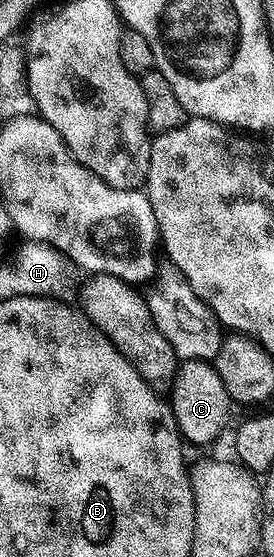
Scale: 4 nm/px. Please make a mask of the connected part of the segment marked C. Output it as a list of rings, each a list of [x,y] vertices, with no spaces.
[[[181,361],[172,377],[170,393],[170,413],[175,429],[185,443],[193,442],[196,446],[204,446],[223,432],[224,425],[228,422],[230,399],[212,362]]]

